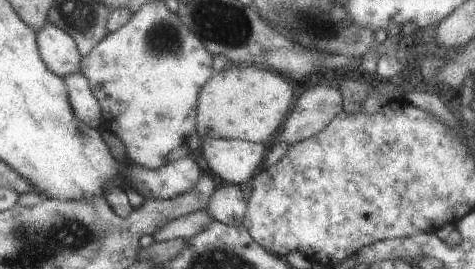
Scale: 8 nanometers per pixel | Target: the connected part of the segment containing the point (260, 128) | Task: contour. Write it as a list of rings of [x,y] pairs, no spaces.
[[[230,64],[210,76],[198,92],[195,106],[195,129],[200,138],[242,139],[253,143],[274,140],[294,96],[286,77],[253,65]]]

